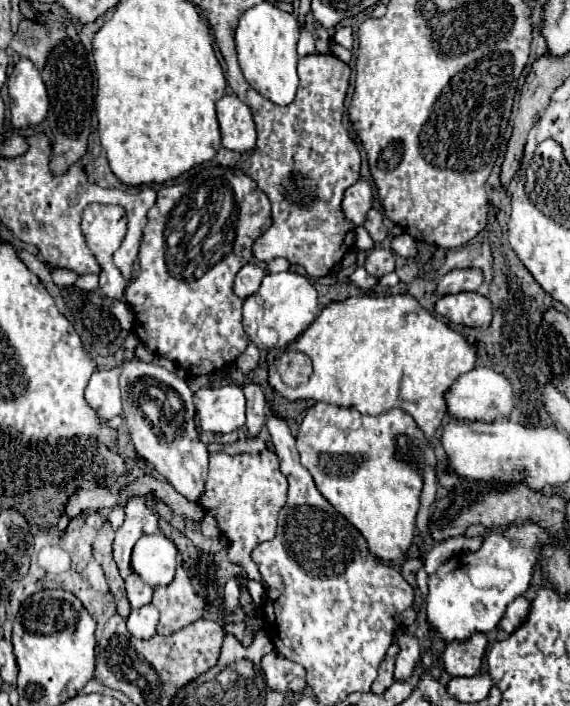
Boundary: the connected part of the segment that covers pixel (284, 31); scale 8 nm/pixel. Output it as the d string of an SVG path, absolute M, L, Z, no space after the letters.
M261 2L249 8L235 30L235 44L239 54L239 66L247 82L265 98L279 106L287 106L293 102L299 76L297 76L297 38L299 26L297 16L275 8L271 2Z

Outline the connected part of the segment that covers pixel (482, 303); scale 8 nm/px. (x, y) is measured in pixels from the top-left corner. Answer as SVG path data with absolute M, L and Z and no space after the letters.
M477 292L445 294L437 298L435 312L445 316L449 322L467 328L487 328L493 318L493 306L487 296Z

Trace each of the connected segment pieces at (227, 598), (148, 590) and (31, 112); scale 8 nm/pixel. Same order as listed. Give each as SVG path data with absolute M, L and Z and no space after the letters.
M239 577L230 579L224 586L224 610L232 612L240 607L241 581Z
M131 574L127 580L125 580L125 588L127 588L127 598L131 602L131 608L141 608L145 604L151 602L151 596L153 596L153 588L147 586L145 582L141 582L137 578L137 574Z
M21 58L13 66L7 86L11 96L11 126L27 128L41 124L47 116L49 96L39 70L29 58Z

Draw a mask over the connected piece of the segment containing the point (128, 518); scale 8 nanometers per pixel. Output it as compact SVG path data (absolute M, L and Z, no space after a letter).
M135 496L125 506L125 522L115 532L113 540L113 558L117 562L117 568L121 576L129 576L131 572L131 550L135 542L143 534L159 534L159 516L153 508L153 504L141 496Z

